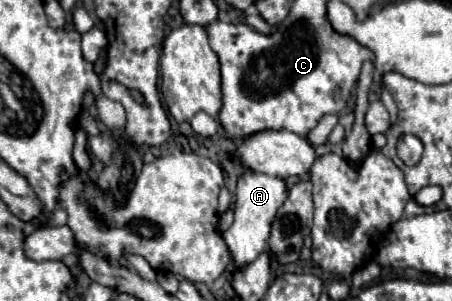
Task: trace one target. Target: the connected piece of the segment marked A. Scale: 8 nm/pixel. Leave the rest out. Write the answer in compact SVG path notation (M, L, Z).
M244 165L244 172L238 179L236 185L236 203L234 203L234 223L232 227L222 233L234 263L246 265L250 261L254 261L262 251L268 249L268 239L270 239L270 229L272 229L272 221L276 217L276 211L282 207L282 203L288 197L288 185L286 181L279 177L264 175L266 173L256 173L256 171L248 171Z

